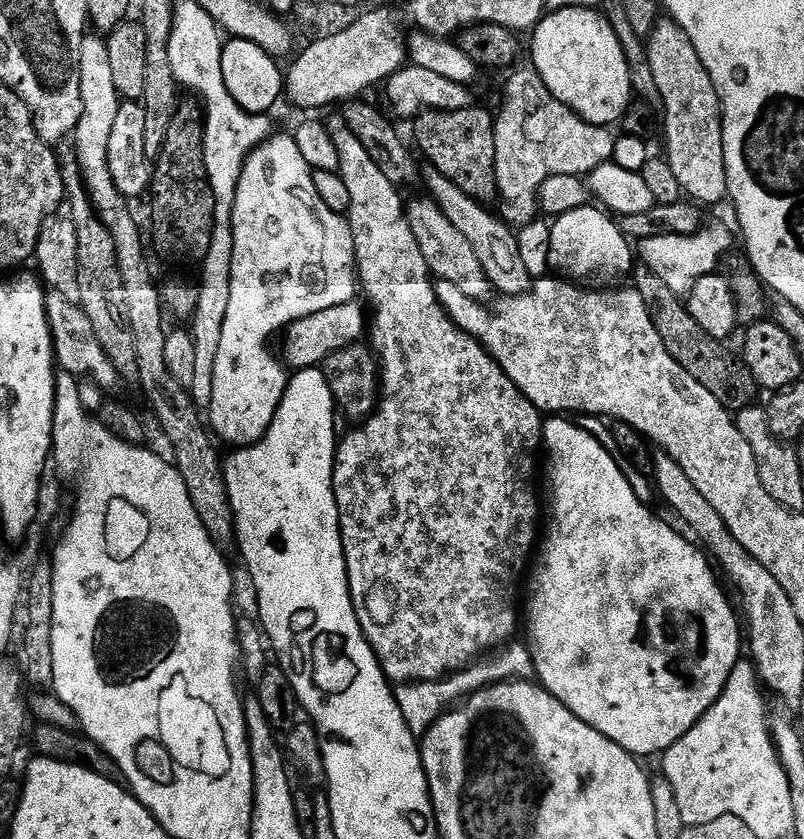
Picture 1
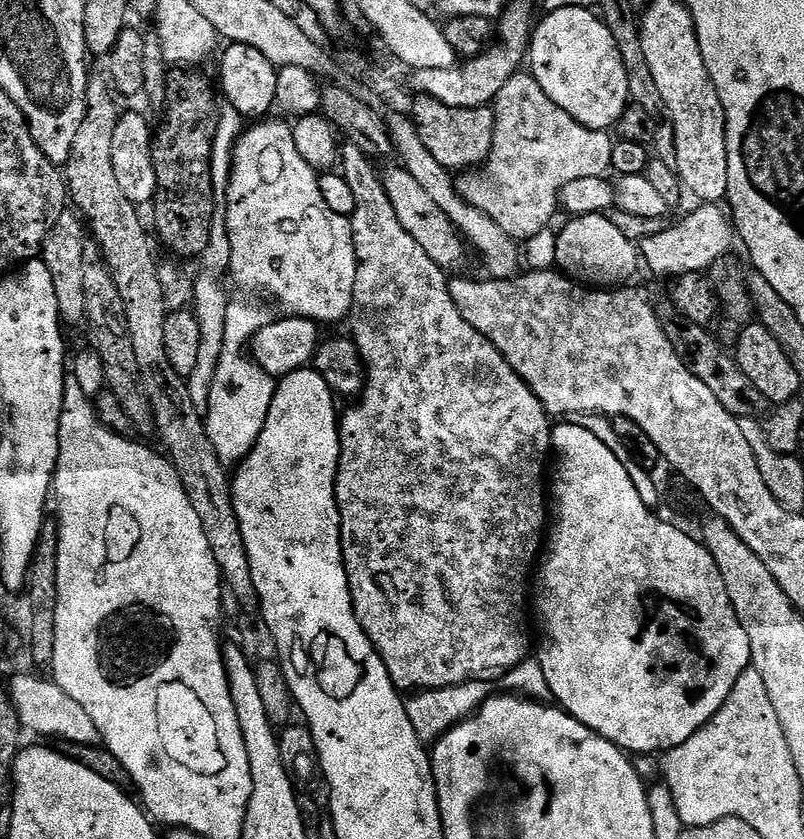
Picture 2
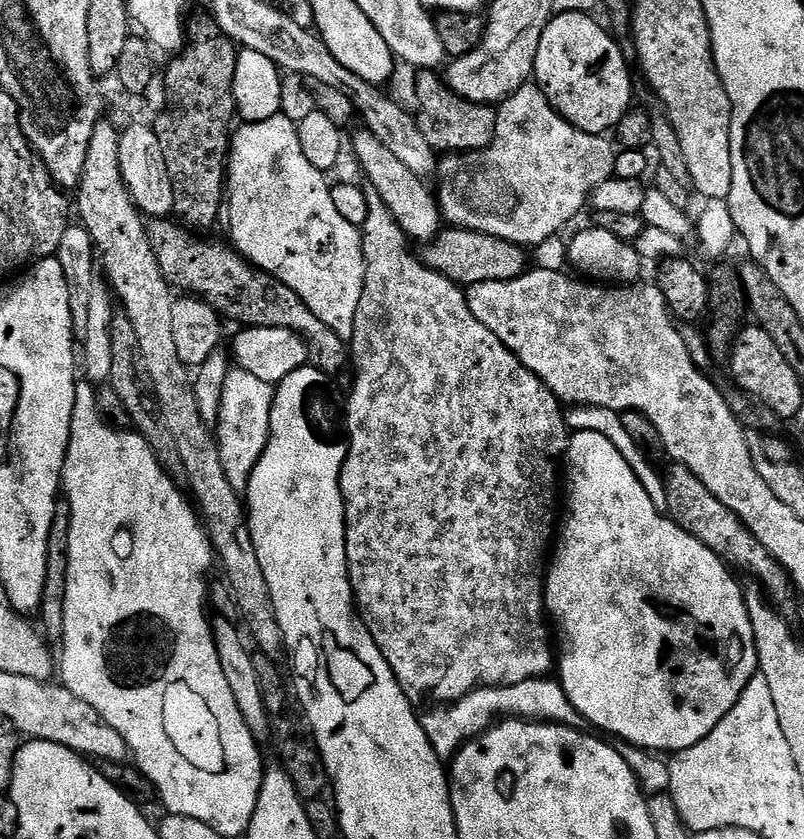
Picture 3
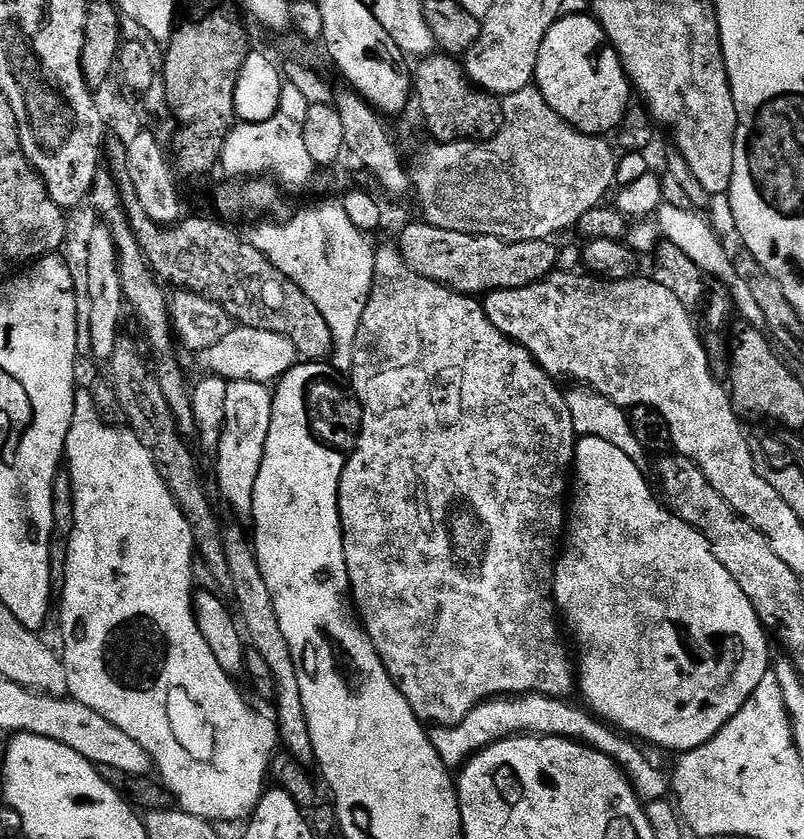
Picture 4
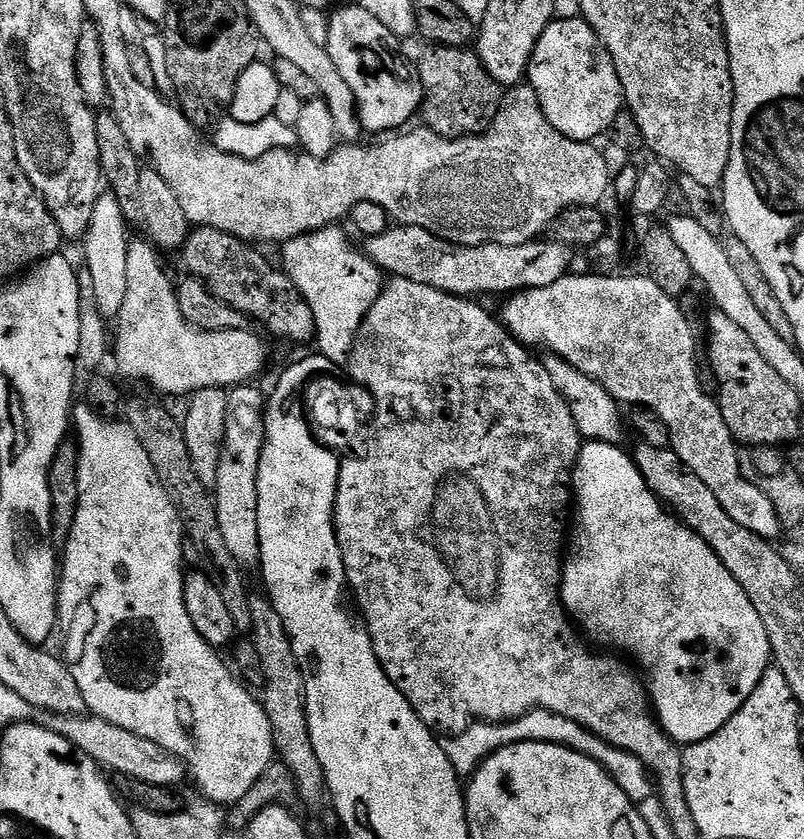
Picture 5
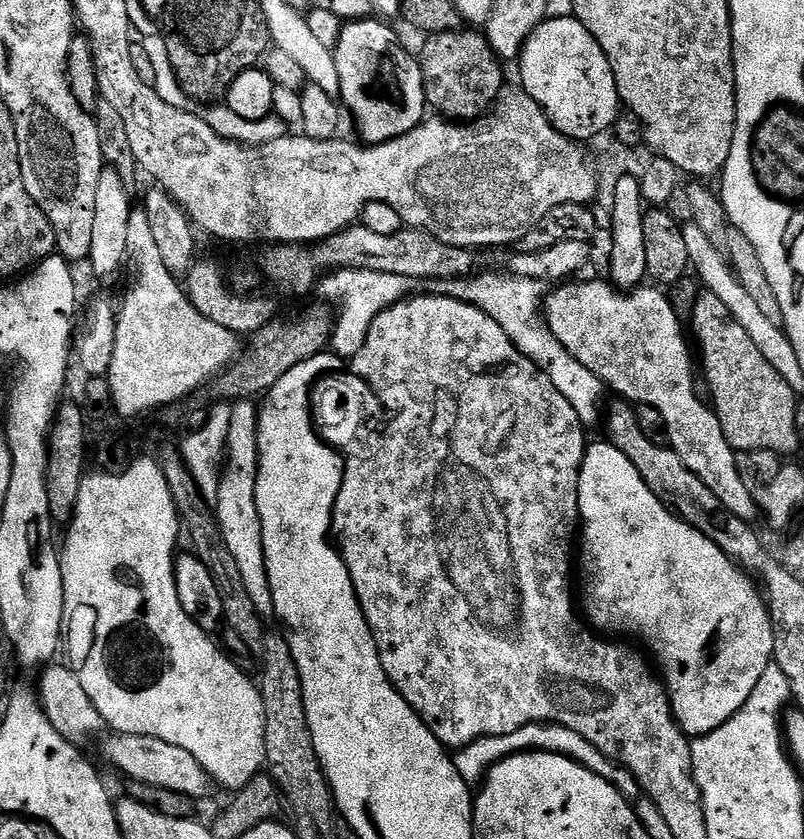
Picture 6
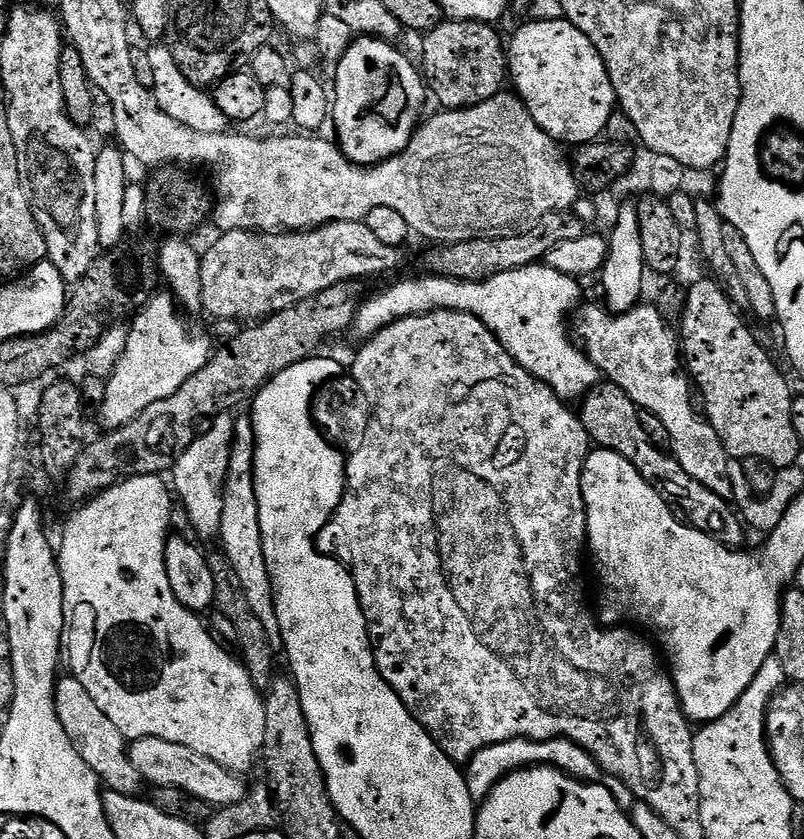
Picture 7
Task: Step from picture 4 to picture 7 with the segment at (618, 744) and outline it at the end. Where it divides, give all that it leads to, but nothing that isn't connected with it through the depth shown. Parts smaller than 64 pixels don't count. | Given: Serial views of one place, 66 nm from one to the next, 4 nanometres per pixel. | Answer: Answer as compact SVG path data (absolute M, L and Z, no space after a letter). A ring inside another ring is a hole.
M514 738L513 740L503 740L494 746L486 746L478 750L469 758L466 767L463 769L466 778L466 786L470 790L470 798L473 802L482 802L502 782L504 776L509 776L512 772L517 772L519 768L556 768L560 772L565 772L568 776L573 776L576 780L584 780L587 784L601 784L614 794L614 802L625 810L630 810L638 803L636 796L621 782L598 766L598 762L582 746L578 746L569 740L527 740L526 738Z

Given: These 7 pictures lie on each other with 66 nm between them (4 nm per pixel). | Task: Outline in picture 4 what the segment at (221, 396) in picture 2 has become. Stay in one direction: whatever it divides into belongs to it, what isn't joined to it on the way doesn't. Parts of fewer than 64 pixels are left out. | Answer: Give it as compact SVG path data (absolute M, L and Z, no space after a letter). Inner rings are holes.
M233 380L226 390L226 414L224 429L220 435L220 445L216 447L216 484L220 487L220 496L244 518L251 517L254 506L254 482L258 482L258 470L262 470L262 458L266 450L266 438L270 434L270 418L272 417L273 389L267 384L258 382L242 382Z

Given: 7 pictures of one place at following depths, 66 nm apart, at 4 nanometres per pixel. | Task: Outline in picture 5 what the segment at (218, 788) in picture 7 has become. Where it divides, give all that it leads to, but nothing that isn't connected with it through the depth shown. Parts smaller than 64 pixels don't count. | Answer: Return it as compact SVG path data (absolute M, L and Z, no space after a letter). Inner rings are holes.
M81 714L78 716L43 717L42 723L54 734L66 738L82 754L89 756L95 764L109 773L130 774L130 778L139 778L142 782L150 782L154 786L180 786L186 780L186 768L175 756L164 752L150 738L142 738L138 734L130 734L130 730L122 730L122 726L114 726L100 716Z

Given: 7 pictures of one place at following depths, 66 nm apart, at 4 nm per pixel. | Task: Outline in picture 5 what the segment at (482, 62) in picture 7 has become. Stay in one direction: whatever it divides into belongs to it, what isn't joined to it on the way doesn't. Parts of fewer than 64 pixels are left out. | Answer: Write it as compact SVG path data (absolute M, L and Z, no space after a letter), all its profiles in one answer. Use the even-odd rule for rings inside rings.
M445 44L428 46L420 56L420 85L424 87L423 123L434 134L447 140L479 136L494 122L505 89L482 66L471 47L451 48Z

